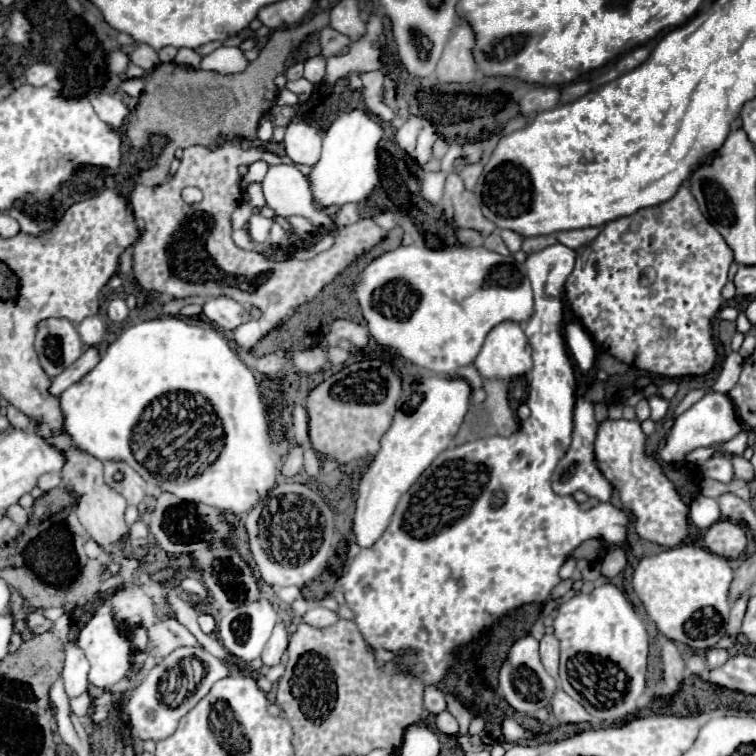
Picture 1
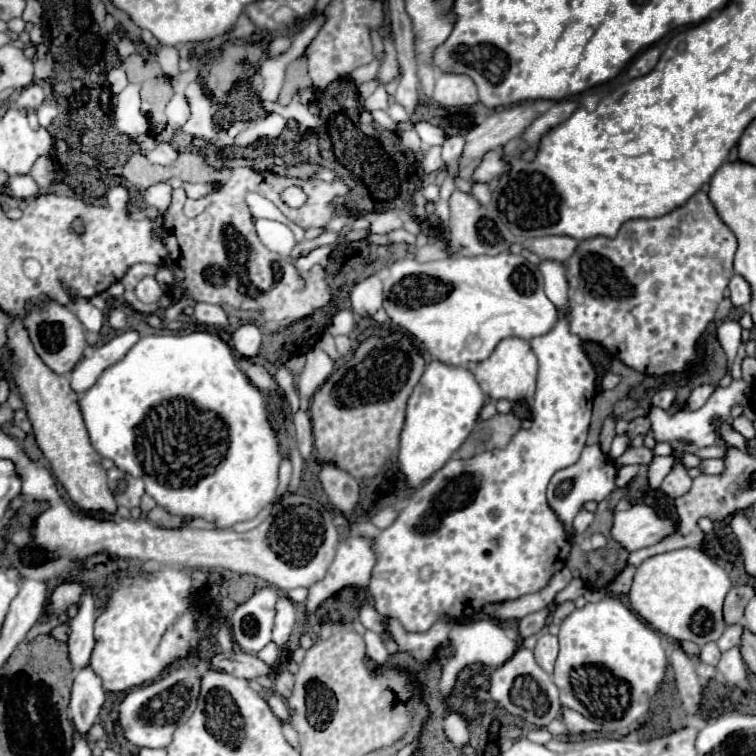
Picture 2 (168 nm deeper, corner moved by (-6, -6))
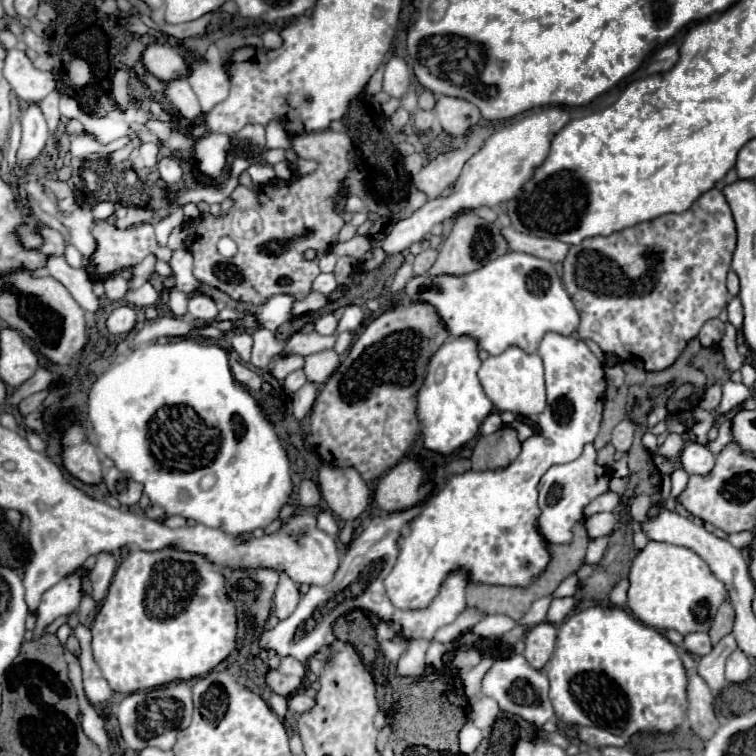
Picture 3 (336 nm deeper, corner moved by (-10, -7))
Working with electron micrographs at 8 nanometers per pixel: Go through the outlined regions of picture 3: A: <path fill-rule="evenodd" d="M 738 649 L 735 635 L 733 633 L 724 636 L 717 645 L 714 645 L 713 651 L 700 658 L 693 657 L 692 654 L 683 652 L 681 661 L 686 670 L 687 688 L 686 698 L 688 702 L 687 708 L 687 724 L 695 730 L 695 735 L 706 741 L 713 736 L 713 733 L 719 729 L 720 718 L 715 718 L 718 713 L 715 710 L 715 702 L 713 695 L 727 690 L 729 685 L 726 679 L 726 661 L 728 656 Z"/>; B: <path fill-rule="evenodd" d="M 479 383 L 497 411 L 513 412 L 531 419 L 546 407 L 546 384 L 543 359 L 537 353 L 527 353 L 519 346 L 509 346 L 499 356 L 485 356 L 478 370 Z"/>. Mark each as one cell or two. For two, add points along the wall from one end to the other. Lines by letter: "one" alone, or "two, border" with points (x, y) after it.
A: two, border (697, 658), (696, 670), (713, 693)
B: one

